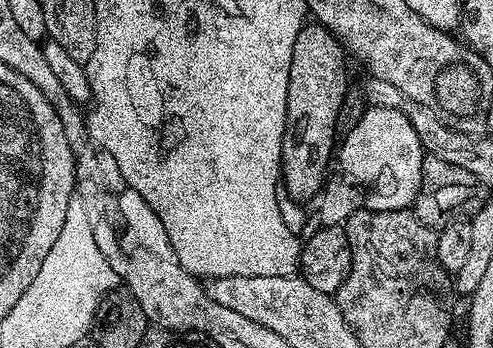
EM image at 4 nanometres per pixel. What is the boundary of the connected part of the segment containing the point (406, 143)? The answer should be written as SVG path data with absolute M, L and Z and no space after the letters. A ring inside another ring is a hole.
M369 107L366 110L357 125L351 126L346 133L344 130L340 138L340 172L367 190L364 208L375 211L409 209L417 198L423 179L425 148L419 143L419 135L415 135L415 127L411 127L411 119L407 119L403 111L391 107Z

